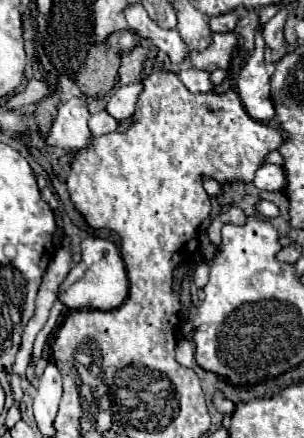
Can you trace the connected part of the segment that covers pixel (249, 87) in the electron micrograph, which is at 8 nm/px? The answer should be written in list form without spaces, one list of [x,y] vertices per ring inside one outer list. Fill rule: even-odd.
[[[261,33],[255,37],[255,51],[245,63],[237,79],[237,91],[245,111],[257,121],[269,121],[275,117],[275,103],[271,99],[271,77],[265,65],[265,43]]]

